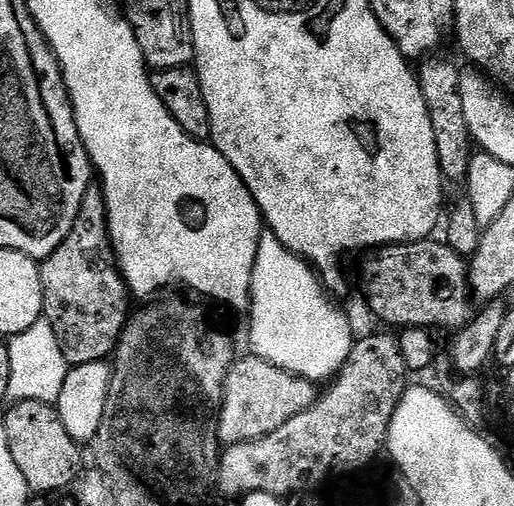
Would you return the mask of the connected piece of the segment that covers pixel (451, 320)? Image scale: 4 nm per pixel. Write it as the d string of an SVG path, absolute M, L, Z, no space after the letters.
M423 240L400 242L392 246L379 246L367 253L362 262L362 290L370 310L382 322L397 328L443 326L457 332L470 323L472 295L470 293L470 268L467 259L457 254L445 241Z

